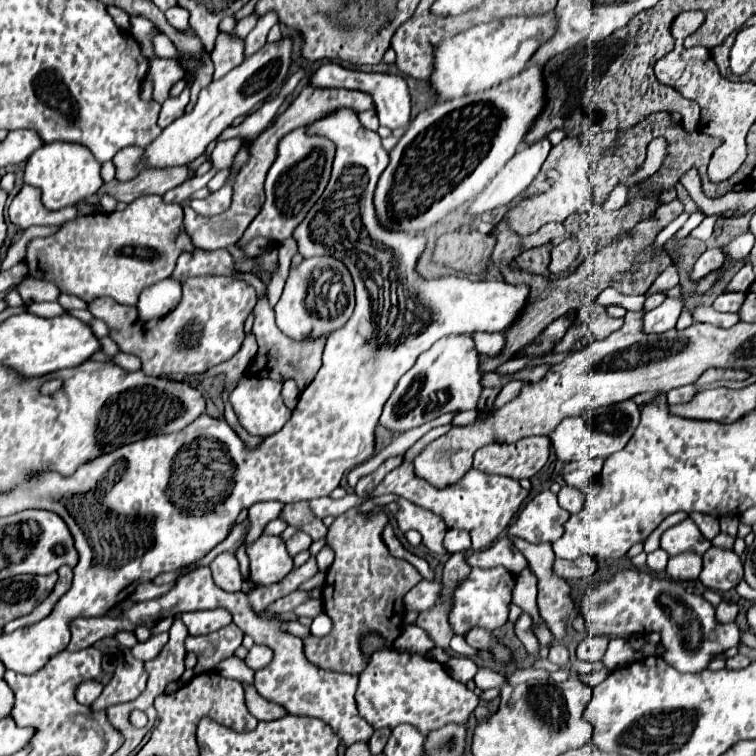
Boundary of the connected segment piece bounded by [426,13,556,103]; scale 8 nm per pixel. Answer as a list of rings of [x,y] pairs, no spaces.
[[[554,13],[538,17],[512,17],[476,25],[436,45],[434,65],[430,77],[426,79],[426,85],[436,93],[438,103],[492,89],[526,69],[532,53],[552,37],[554,29]]]

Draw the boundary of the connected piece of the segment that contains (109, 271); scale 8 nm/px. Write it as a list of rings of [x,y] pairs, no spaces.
[[[142,195],[122,211],[82,215],[62,223],[54,235],[32,239],[26,247],[24,265],[28,267],[30,277],[48,279],[62,293],[76,295],[86,303],[92,303],[98,297],[112,297],[122,305],[136,305],[142,289],[170,277],[176,265],[176,257],[182,251],[194,249],[190,237],[184,235],[182,217],[184,213],[180,205],[168,205],[160,195]]]

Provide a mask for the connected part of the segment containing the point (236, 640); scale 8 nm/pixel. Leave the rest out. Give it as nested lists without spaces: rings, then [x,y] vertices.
[[[234,623],[204,637],[188,637],[186,649],[194,651],[198,657],[194,673],[200,675],[210,671],[224,659],[232,657],[234,651],[242,645],[242,637],[244,633]]]

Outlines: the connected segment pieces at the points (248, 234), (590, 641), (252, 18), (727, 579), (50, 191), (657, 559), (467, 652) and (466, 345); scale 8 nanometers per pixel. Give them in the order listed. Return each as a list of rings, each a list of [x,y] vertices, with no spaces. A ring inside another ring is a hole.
[[[304,127],[284,135],[278,145],[276,161],[272,163],[266,175],[266,201],[236,245],[244,247],[256,237],[266,237],[274,245],[288,239],[294,233],[294,229],[304,221],[312,205],[324,193],[326,183],[330,179],[332,159],[334,159],[334,145],[328,139],[308,137],[304,133]]]
[[[588,635],[580,641],[578,649],[576,649],[576,655],[578,659],[582,661],[600,661],[606,653],[606,647],[608,647],[608,637],[602,637],[602,635]]]
[[[254,13],[254,15],[248,15],[248,17],[244,17],[244,19],[240,19],[238,21],[238,25],[234,27],[234,35],[238,35],[238,37],[246,37],[252,29],[254,29],[254,25],[256,25],[256,21],[258,21],[258,15]]]
[[[710,547],[702,559],[704,567],[700,573],[700,581],[704,587],[714,591],[728,591],[742,581],[742,561],[734,551]]]
[[[48,143],[42,145],[38,151],[34,151],[26,163],[24,171],[24,183],[40,187],[42,189],[42,201],[48,205],[48,209],[62,209],[68,205],[76,205],[80,199],[92,197],[96,189],[104,183],[100,177],[102,163],[92,157],[90,149],[80,143]]]
[[[658,549],[658,551],[654,551],[654,553],[648,555],[648,563],[646,565],[648,565],[650,571],[662,573],[666,569],[666,563],[668,563],[668,555],[662,549]]]
[[[454,634],[450,641],[450,648],[460,655],[470,657],[479,653],[478,650],[470,648],[470,645],[466,643],[463,636]]]
[[[450,335],[436,341],[428,351],[424,351],[414,367],[402,375],[390,399],[384,405],[384,413],[380,417],[380,425],[386,427],[392,435],[400,435],[422,423],[428,423],[440,415],[452,411],[476,409],[482,385],[480,385],[480,369],[478,369],[478,353],[470,335]]]

